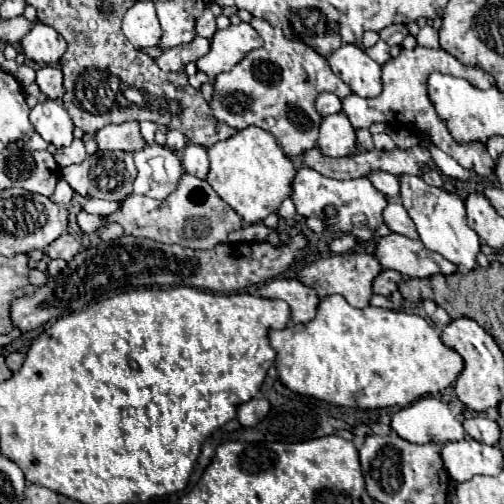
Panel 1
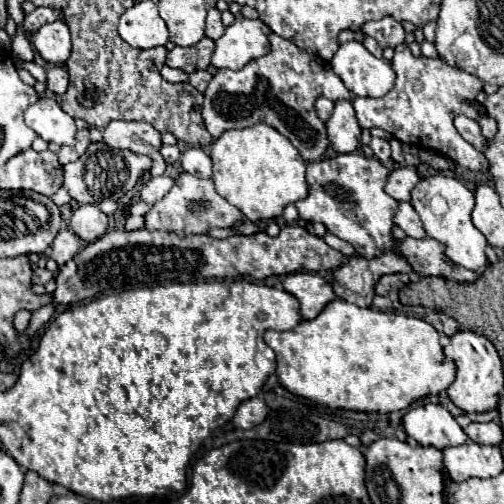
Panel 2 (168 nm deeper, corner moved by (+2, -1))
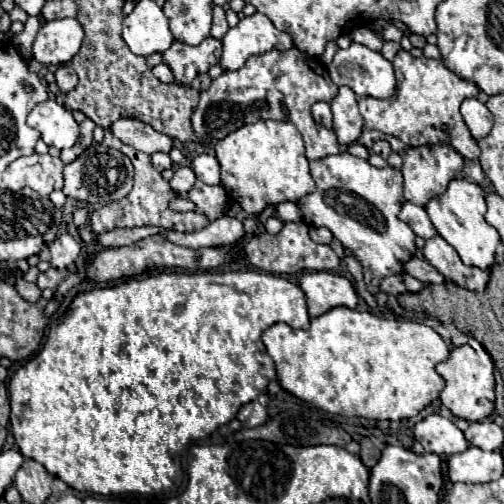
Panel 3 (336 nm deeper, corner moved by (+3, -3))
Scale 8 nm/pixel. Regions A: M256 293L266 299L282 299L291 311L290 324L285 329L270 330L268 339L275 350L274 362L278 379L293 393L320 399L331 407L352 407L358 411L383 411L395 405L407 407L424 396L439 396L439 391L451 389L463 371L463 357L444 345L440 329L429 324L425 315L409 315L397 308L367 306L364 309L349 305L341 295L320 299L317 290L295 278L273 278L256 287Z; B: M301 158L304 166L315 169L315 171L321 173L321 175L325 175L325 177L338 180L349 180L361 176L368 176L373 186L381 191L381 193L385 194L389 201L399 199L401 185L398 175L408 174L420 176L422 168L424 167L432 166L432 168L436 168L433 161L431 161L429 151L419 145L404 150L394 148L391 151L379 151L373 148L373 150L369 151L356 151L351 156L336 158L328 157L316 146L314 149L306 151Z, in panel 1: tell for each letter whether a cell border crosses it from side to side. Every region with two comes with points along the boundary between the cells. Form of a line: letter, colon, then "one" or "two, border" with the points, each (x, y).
A: two, border (320, 299), (316, 312), (310, 320), (291, 323)
B: two, border (367, 175), (373, 170), (385, 170), (397, 176)

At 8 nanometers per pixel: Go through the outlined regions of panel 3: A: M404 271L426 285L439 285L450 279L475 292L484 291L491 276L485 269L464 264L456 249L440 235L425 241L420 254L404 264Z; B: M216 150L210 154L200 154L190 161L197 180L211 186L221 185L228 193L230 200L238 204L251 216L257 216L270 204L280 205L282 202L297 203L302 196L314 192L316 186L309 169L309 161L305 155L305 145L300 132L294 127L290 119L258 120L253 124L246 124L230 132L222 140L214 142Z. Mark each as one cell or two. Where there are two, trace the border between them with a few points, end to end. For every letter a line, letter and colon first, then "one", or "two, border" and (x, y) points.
A: two, border (420, 254), (433, 265), (445, 278)
B: two, border (213, 151), (219, 164), (221, 184)

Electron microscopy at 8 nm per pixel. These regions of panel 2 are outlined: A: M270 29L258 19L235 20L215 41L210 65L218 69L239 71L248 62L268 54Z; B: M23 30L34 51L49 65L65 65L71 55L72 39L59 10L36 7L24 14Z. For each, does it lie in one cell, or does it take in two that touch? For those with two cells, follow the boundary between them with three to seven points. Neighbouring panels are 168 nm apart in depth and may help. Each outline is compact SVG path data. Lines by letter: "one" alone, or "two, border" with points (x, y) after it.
A: one
B: two, border (61, 19), (44, 23), (29, 36)

